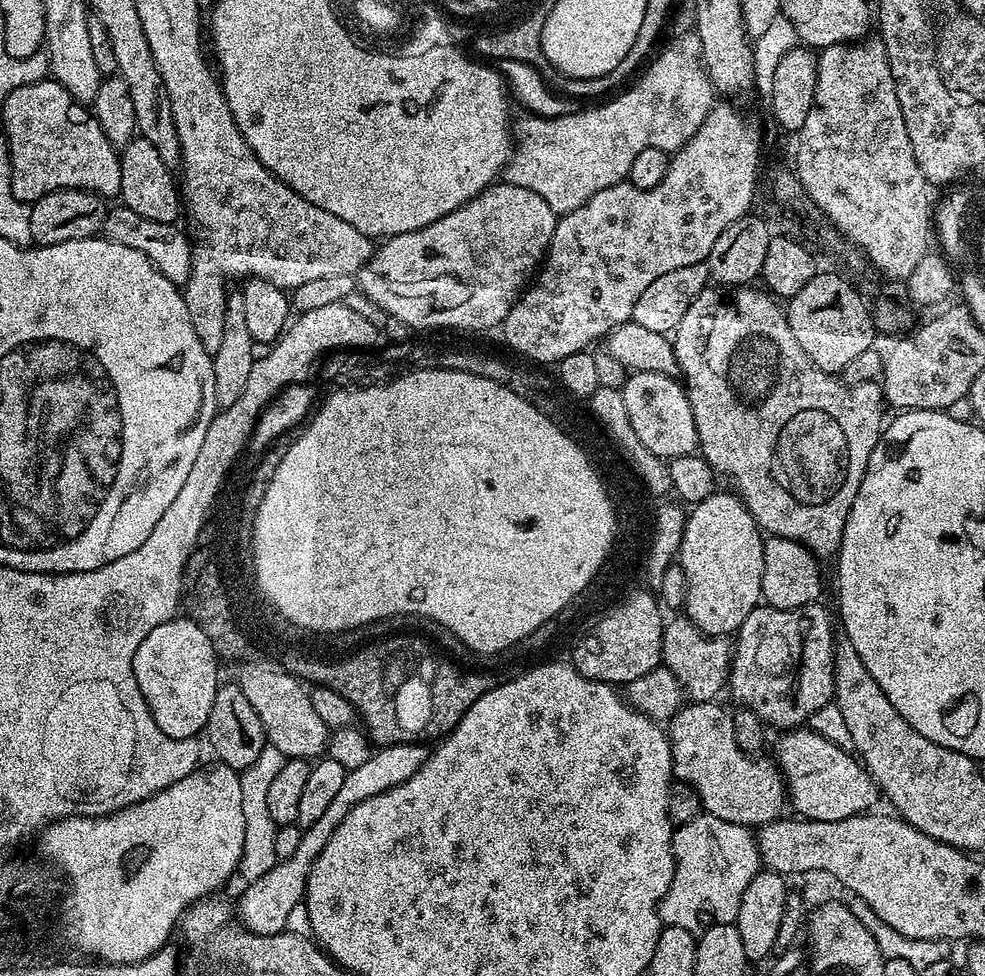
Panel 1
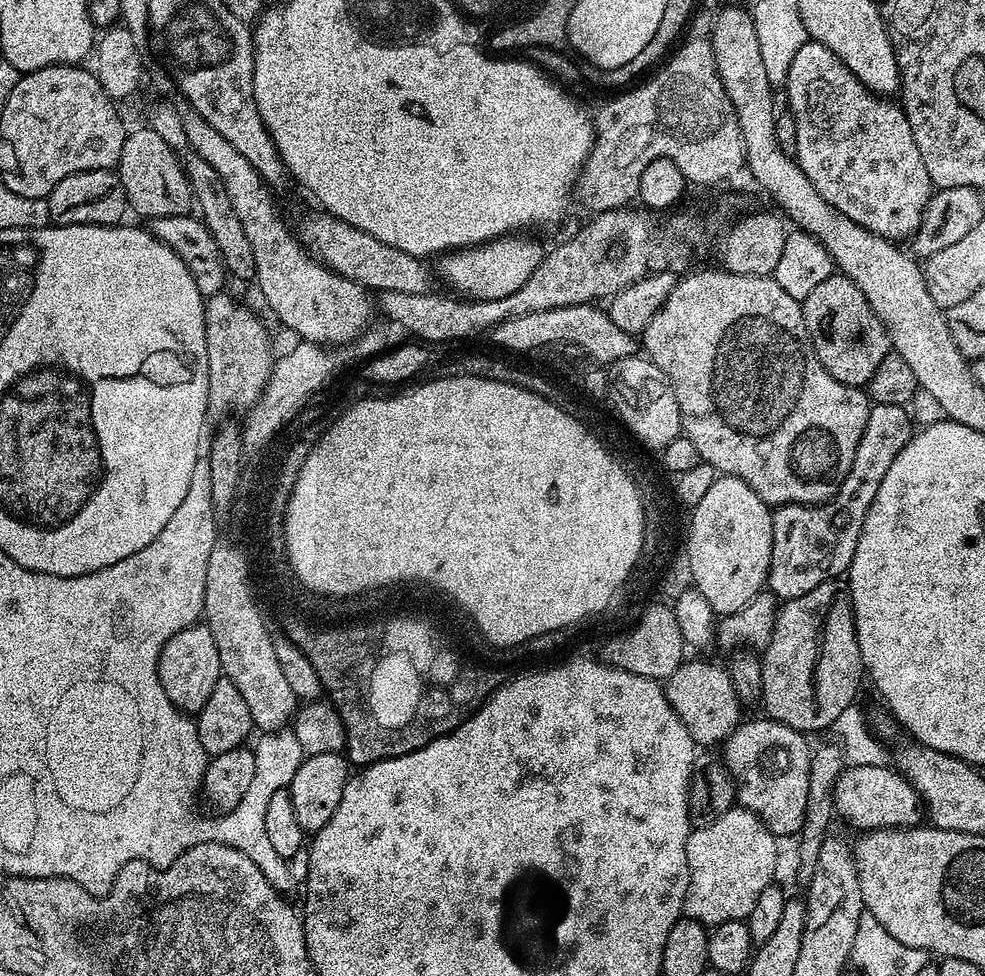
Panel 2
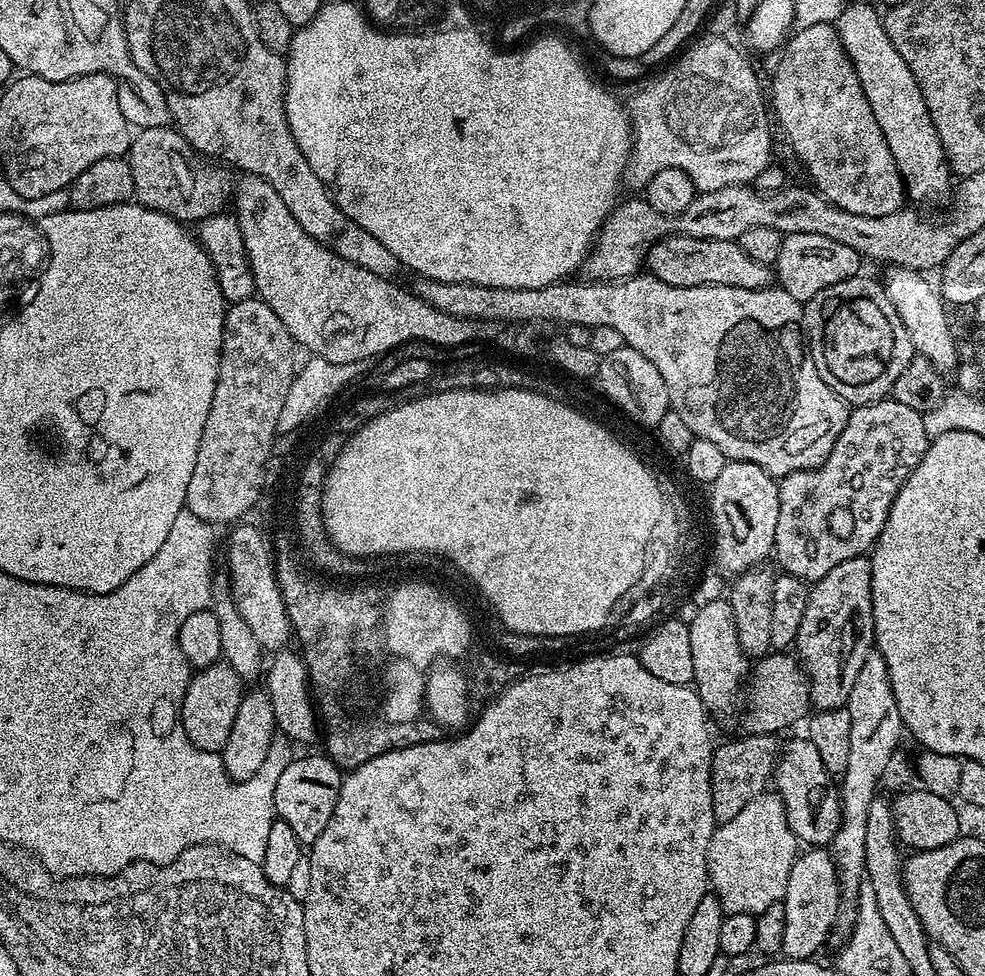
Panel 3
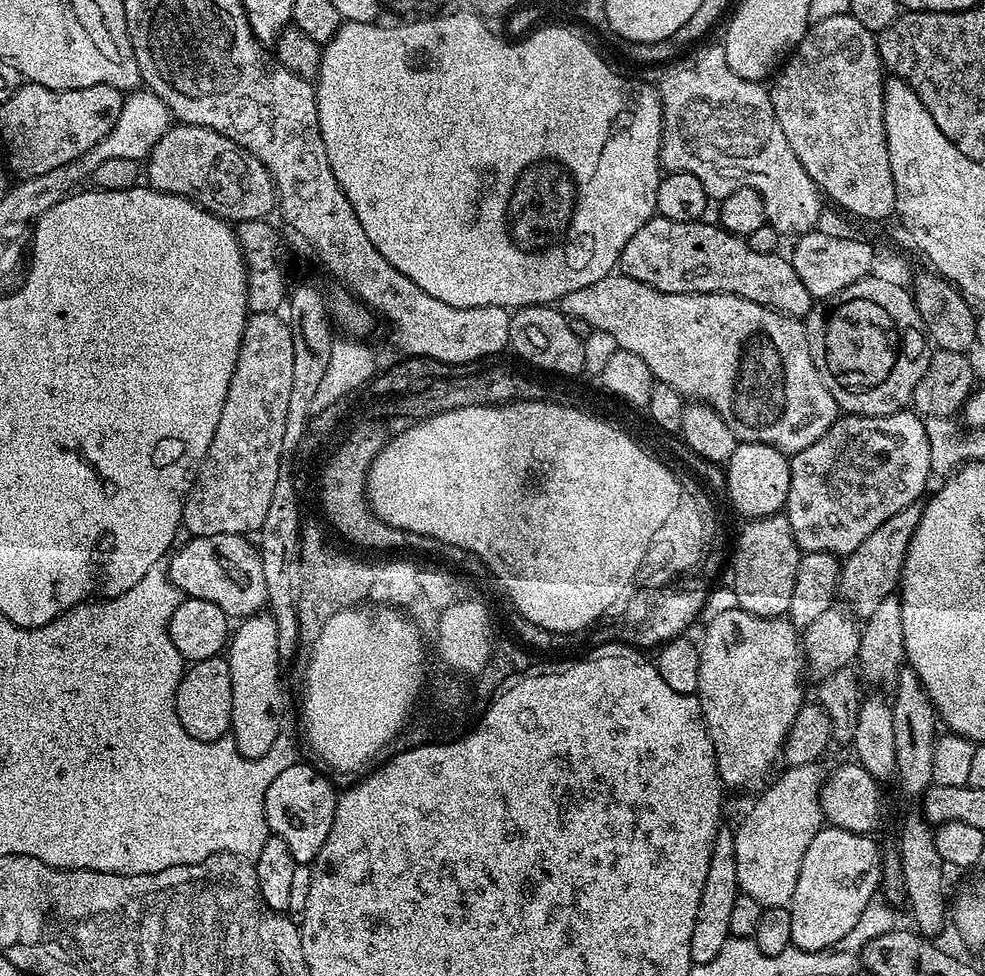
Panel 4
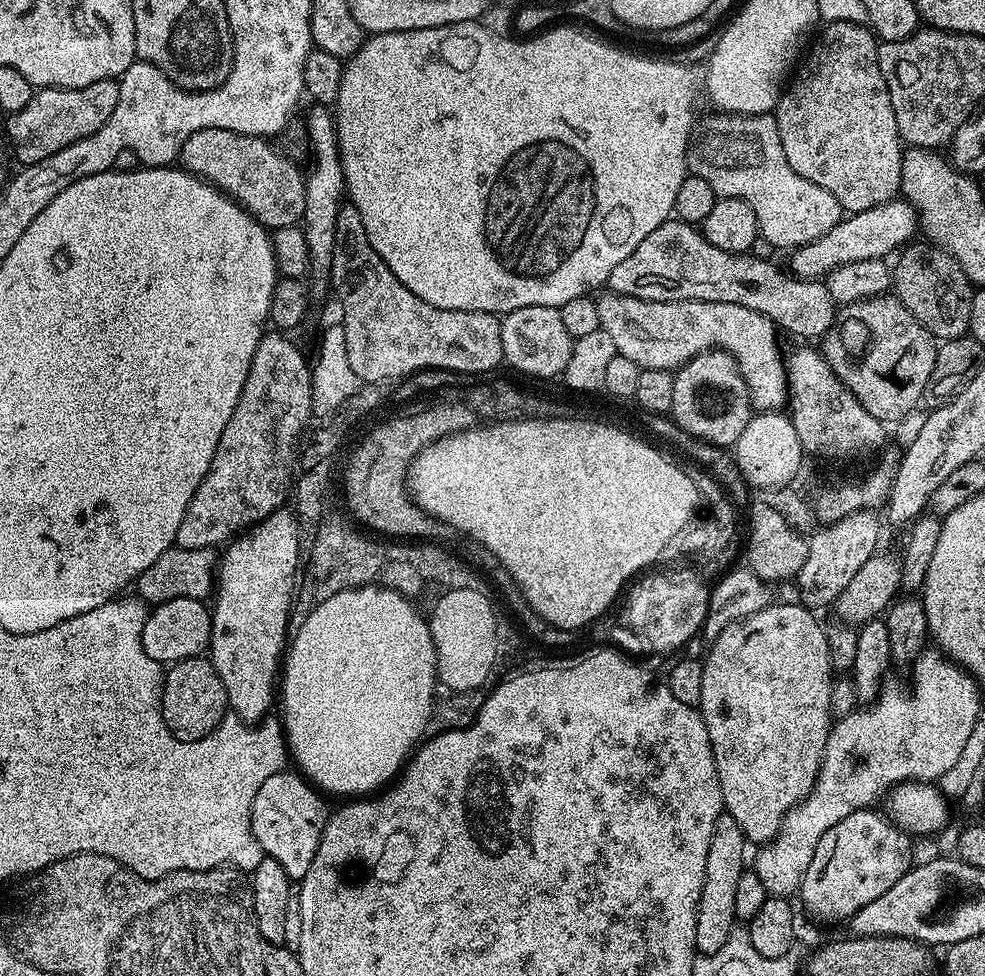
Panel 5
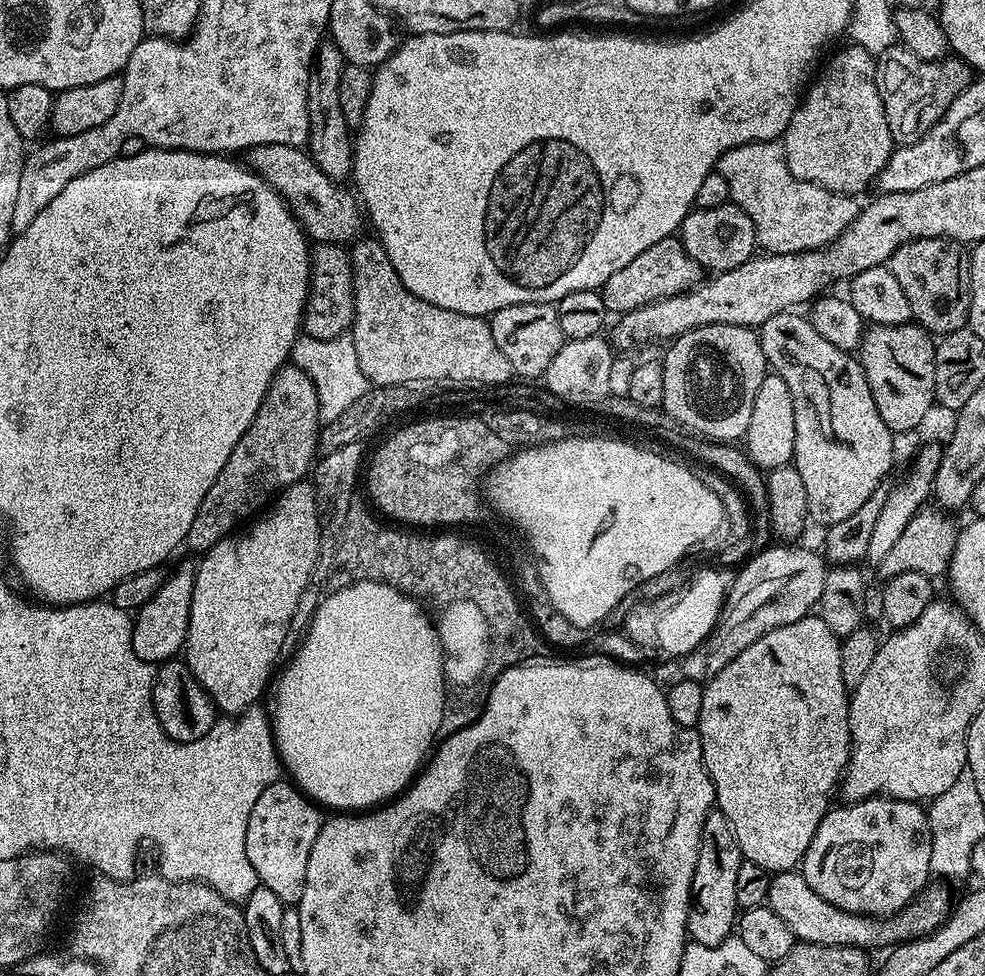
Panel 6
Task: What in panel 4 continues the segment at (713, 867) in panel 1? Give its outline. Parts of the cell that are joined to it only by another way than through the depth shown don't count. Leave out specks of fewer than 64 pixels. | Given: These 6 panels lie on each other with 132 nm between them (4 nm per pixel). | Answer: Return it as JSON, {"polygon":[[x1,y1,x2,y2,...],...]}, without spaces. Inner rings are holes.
{"polygon":[[819,763,785,767,784,773,780,777,777,775,755,797,756,805,749,810,748,817,740,825,735,825,734,862,738,866,741,893,757,900,764,909,787,908,791,905,794,886,798,886,798,870,802,870,802,858,806,858,806,846,810,846,814,834,818,834,825,823,820,805,820,788,824,785,825,773,820,772,820,767]]}

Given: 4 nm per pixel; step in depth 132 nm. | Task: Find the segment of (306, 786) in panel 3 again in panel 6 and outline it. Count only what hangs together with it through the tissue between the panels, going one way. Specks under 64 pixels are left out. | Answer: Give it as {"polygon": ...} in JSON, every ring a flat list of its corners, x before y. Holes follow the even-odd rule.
{"polygon":[[284,778,266,786,258,802,254,802,254,810,250,810,250,822,246,822,246,858,250,858,260,884,274,890,285,906,299,905,302,898,306,862,310,862,310,850,322,823,319,811,295,783]]}

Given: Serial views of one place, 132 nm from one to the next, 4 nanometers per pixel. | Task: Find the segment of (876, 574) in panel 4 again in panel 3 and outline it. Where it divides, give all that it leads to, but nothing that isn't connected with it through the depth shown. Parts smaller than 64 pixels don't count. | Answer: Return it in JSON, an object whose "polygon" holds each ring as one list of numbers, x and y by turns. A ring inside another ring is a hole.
{"polygon":[[861,554,849,560,843,560,839,566,830,568,826,575,819,577,808,589,808,602,794,646,797,659,808,678,808,689,812,699,811,707,817,711,825,712,847,705,851,687,854,686,859,669,866,660,866,654,872,651,871,646,875,641,875,636,873,634,871,581,871,559,867,555]]}

